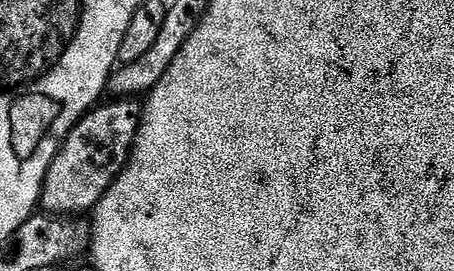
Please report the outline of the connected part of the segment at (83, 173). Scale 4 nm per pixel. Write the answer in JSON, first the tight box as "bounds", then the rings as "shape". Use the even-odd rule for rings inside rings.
{"bounds":[39,97,142,217],"shape":[[[125,97],[111,102],[115,103],[96,106],[86,113],[64,139],[62,147],[50,163],[46,177],[43,179],[39,206],[42,212],[53,217],[71,217],[73,213],[90,212],[111,186],[112,180],[122,171],[141,122],[142,102],[135,97]]]}

